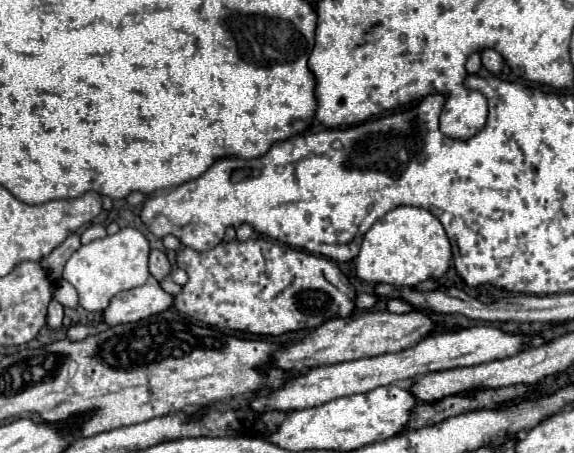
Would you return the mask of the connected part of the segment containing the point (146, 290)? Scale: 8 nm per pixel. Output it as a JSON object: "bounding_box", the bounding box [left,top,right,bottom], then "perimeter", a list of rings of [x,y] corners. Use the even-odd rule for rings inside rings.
{"bounding_box":[101,282,173,326],"perimeter":[[[147,282],[143,286],[125,290],[111,298],[107,310],[103,310],[101,320],[109,326],[139,322],[153,314],[167,310],[173,304],[173,296],[159,288],[157,282]]]}

